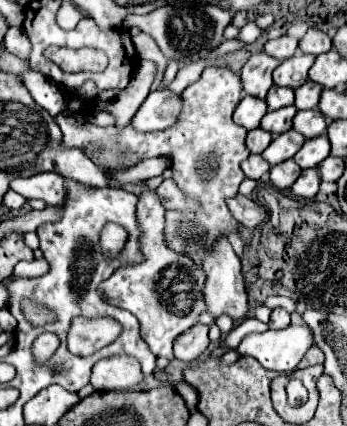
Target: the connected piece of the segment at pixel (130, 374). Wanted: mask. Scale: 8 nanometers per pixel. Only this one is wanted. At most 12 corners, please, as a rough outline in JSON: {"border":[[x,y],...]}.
{"border":[[130,355],[100,359],[96,391],[132,389],[144,379]]}

